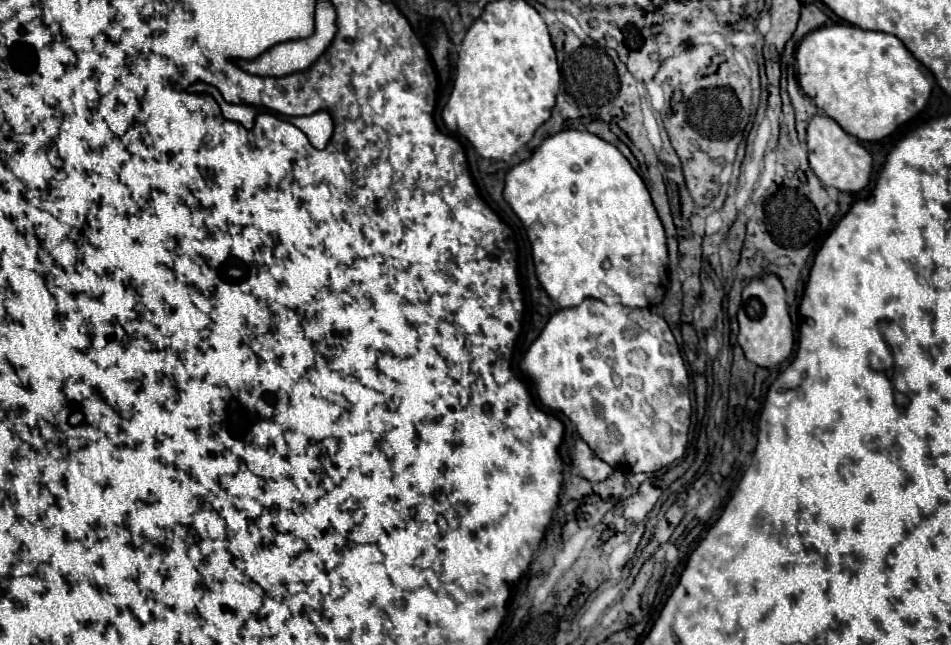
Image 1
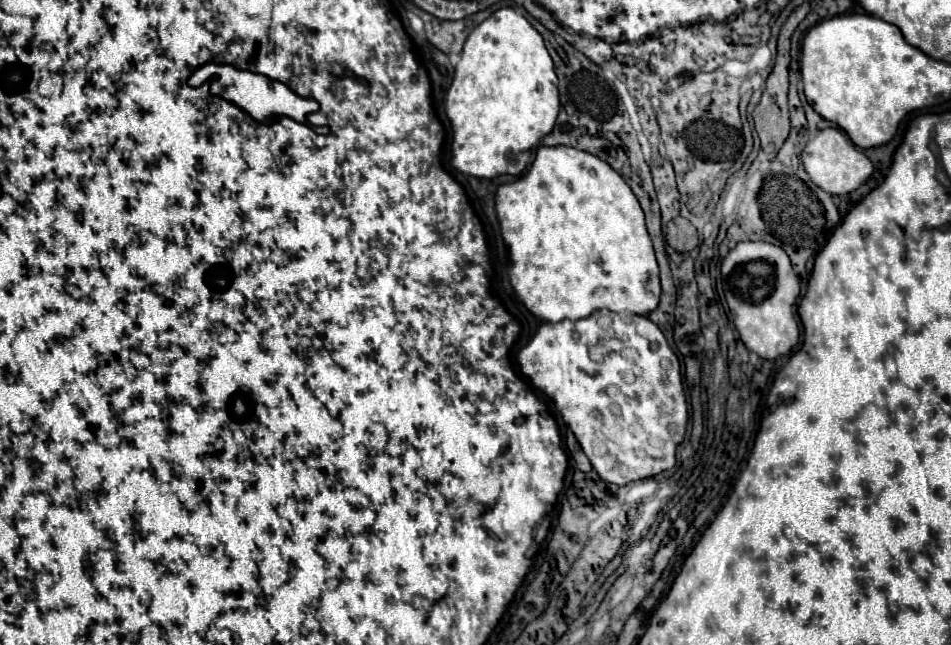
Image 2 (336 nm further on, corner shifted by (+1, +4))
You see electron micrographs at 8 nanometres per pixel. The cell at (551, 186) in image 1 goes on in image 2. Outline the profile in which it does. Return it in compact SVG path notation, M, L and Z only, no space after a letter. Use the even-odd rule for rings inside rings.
M539 147L535 161L531 165L531 169L523 175L523 179L517 179L513 183L501 185L497 189L497 197L495 197L495 209L497 209L497 217L499 217L499 225L501 225L501 237L509 249L509 259L513 265L509 265L507 273L509 273L509 283L515 291L515 297L541 321L549 321L549 323L557 323L563 319L569 321L577 321L583 317L589 317L595 311L629 311L635 315L649 315L657 305L659 305L659 295L661 295L661 285L659 285L659 267L655 261L655 253L653 253L653 245L645 227L645 217L643 211L639 207L637 197L633 195L633 191L629 189L629 185L623 181L623 177L613 171L603 159L587 153L587 151L579 151L573 147Z

